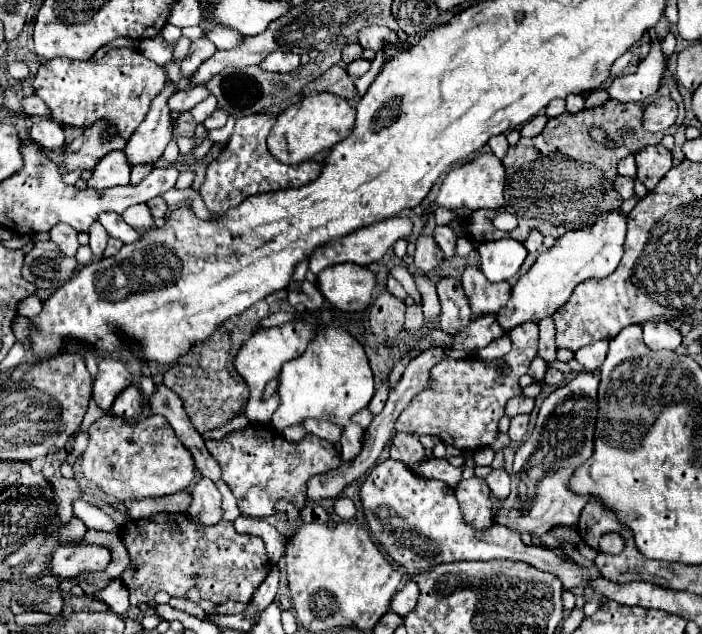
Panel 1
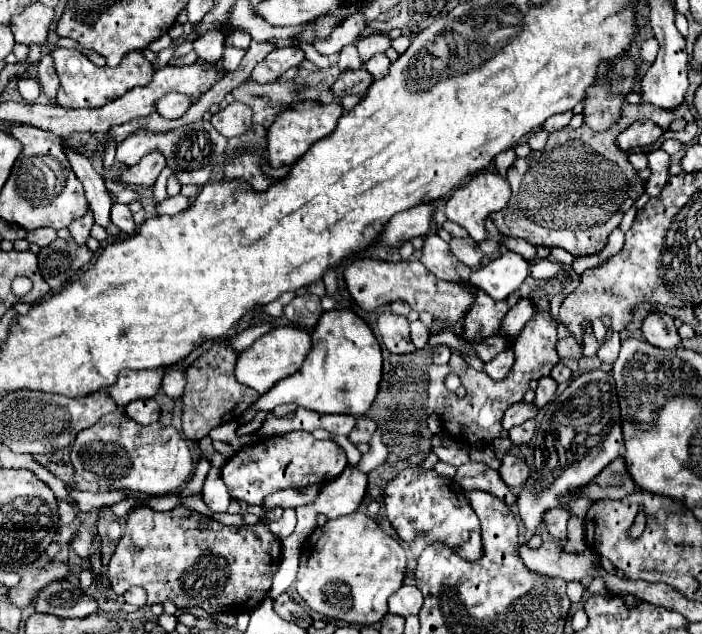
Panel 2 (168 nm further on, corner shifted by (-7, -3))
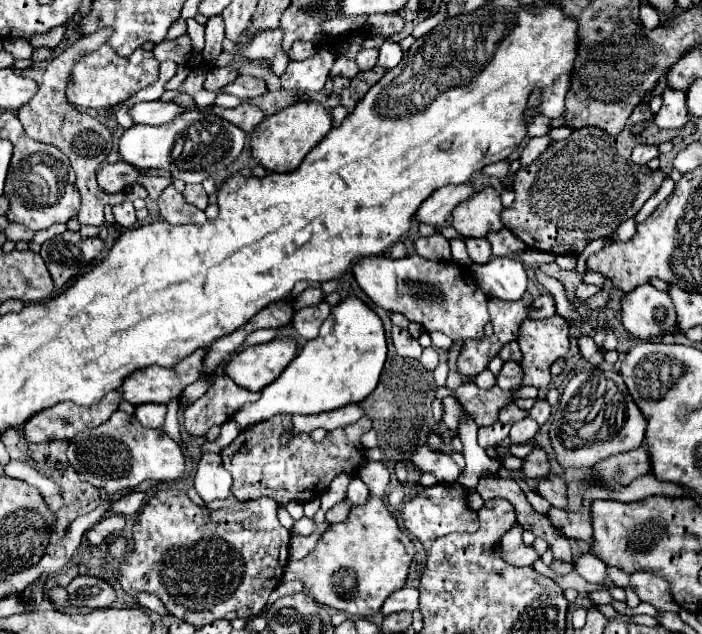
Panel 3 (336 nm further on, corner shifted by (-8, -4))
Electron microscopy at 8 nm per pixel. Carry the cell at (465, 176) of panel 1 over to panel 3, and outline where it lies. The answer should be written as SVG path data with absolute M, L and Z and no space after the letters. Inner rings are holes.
M486 186L452 210L452 226L464 238L484 238L486 232L502 228L500 212L500 194Z

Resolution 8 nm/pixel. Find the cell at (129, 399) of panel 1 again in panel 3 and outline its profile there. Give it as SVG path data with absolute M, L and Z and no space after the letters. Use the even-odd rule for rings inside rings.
M140 404L134 412L144 428L160 428L164 424L166 406L164 404Z

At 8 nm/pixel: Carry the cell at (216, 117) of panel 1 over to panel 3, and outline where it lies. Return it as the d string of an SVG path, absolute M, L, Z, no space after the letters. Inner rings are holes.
M242 102L236 108L218 108L218 106L214 106L214 114L228 120L230 124L236 124L244 132L250 132L252 128L256 128L264 120L262 110L256 108L250 102Z

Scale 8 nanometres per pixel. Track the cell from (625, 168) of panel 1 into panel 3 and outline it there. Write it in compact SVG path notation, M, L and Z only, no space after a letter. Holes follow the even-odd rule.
M636 146L632 150L632 162L634 164L640 164L640 166L648 164L656 156L658 156L658 148L656 146Z

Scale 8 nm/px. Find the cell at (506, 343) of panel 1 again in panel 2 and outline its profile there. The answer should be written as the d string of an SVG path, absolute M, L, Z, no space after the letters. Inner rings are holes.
M507 349L507 351L499 353L493 361L485 363L485 373L487 373L491 379L501 381L501 379L505 379L507 373L511 371L511 367L513 367L513 359L515 359L515 357L513 357L513 351Z

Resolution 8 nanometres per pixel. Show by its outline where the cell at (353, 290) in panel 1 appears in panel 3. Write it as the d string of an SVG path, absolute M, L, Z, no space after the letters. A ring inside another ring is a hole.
M386 256L362 258L352 268L358 286L380 308L402 312L410 322L418 322L424 330L438 330L452 340L482 338L488 316L488 296L480 292L470 270L458 264L440 264L420 256L392 260Z

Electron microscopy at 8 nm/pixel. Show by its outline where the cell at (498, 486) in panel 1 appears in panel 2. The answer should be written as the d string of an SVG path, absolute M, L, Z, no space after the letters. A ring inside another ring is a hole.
M507 453L503 457L503 465L501 465L499 473L501 473L501 479L507 483L507 487L517 489L529 479L529 465L525 463L525 459Z

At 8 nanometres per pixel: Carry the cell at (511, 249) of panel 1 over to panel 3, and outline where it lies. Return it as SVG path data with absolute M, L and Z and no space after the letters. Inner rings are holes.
M492 258L486 264L472 264L470 270L486 296L514 302L526 292L526 270L520 260Z

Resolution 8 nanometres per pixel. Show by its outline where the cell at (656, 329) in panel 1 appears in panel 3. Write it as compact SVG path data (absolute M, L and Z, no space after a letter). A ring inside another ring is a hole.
M652 284L634 288L622 298L622 324L642 342L652 342L662 336L676 336L676 310L666 292L656 290Z

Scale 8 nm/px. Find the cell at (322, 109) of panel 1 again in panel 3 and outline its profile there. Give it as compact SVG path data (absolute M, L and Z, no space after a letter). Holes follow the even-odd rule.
M296 102L272 116L268 116L262 124L258 124L252 132L252 156L268 170L268 172L292 172L298 168L302 158L314 148L332 128L330 112L316 102Z

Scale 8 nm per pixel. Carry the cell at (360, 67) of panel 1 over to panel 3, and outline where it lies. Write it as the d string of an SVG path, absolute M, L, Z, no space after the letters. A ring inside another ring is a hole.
M384 42L380 46L380 56L378 56L378 66L390 70L390 68L396 68L398 62L402 60L402 50L396 42Z

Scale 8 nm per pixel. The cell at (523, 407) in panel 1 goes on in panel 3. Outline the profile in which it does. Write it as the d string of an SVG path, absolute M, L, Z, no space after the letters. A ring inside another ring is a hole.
M508 404L508 408L502 408L500 410L500 422L502 424L516 424L516 422L520 422L520 420L524 420L528 416L528 412L526 410L522 410L522 408L518 408L516 404Z

